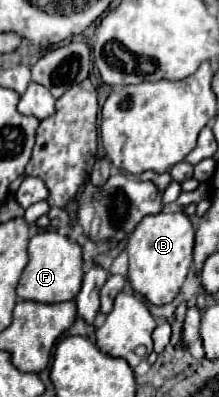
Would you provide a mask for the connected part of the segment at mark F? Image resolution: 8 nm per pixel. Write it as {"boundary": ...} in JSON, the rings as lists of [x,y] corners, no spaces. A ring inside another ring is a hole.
{"boundary":[[[54,229],[40,231],[30,239],[28,265],[22,271],[18,283],[18,297],[38,303],[62,303],[72,301],[82,287],[82,249],[78,243],[68,241]]]}

